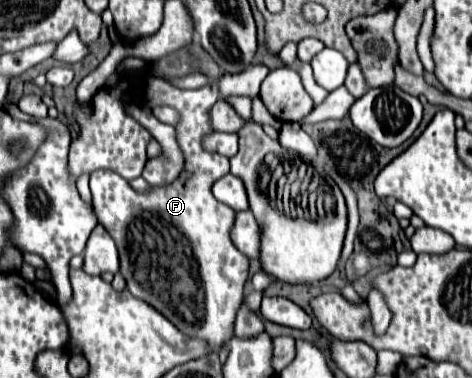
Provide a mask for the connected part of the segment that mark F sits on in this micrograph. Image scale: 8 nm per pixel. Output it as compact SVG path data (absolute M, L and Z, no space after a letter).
M197 43L191 44L191 54L195 56L194 68L199 68L202 74L209 76L213 82L197 90L182 90L169 84L169 82L147 82L145 98L147 104L153 106L173 106L181 114L181 122L175 128L177 140L181 144L181 150L185 154L185 168L181 176L163 188L153 188L149 194L139 194L131 188L130 184L121 176L117 176L111 170L95 170L91 173L91 194L93 194L93 208L99 218L99 224L111 234L119 248L121 256L121 274L127 280L127 290L145 300L147 304L161 310L163 316L167 316L183 334L187 336L199 336L209 342L209 346L217 352L225 342L233 336L233 318L235 310L243 300L243 286L249 276L249 258L241 254L231 240L231 228L235 210L217 202L213 198L211 186L221 176L229 174L229 160L221 154L213 154L201 146L203 138L213 132L213 126L209 122L209 108L220 98L217 88L217 80L223 74L223 70L215 64L213 59Z

